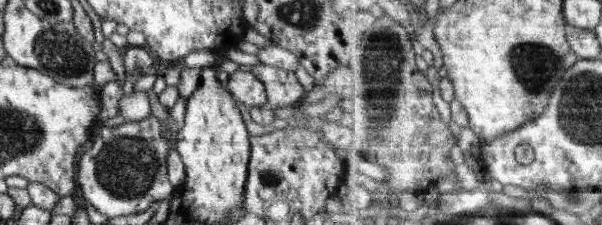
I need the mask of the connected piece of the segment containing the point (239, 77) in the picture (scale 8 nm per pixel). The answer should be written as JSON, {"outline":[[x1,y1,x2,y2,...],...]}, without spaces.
{"outline":[[238,70,230,74,227,89,248,108,261,107,268,102,265,85,251,71]]}

